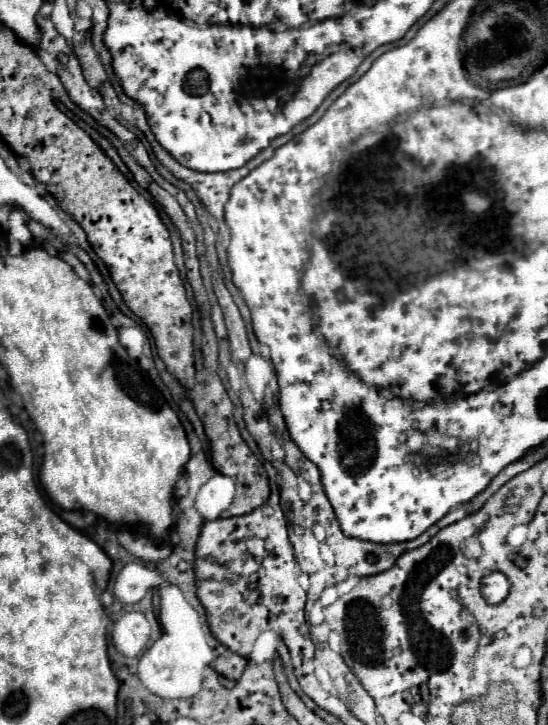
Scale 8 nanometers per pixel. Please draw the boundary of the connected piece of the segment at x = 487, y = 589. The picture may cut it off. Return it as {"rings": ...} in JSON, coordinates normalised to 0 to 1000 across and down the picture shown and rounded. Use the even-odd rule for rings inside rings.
{"rings":[[[912,788],[891,790],[880,799],[880,804],[876,804],[876,815],[880,815],[880,821],[883,821],[883,826],[891,832],[912,832],[912,829],[920,829],[923,821],[927,821],[927,812],[931,812],[927,799]]]}

